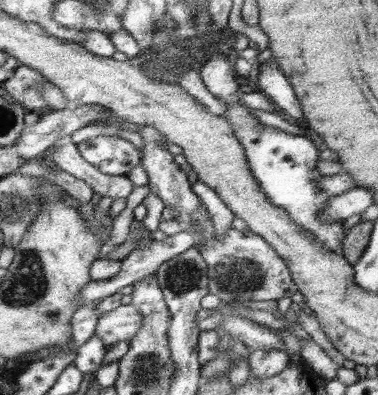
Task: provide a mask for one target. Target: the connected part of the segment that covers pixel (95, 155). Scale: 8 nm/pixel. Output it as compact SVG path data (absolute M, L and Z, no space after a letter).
M95 137L77 144L81 156L102 173L127 176L141 161L141 152L127 139L116 137Z

